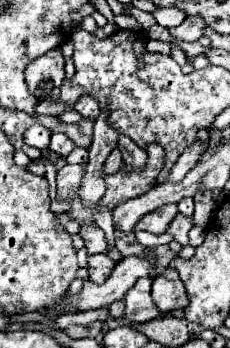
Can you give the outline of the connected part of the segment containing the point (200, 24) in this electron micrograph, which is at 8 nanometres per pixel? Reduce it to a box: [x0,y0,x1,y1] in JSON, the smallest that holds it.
[170,17,204,41]

